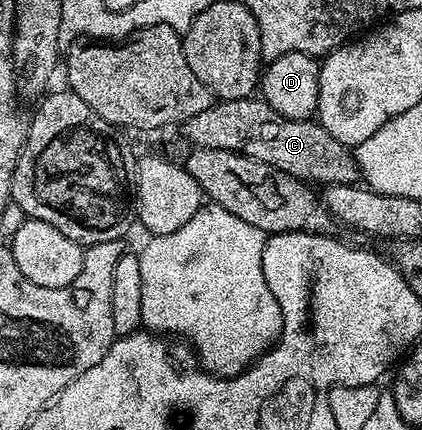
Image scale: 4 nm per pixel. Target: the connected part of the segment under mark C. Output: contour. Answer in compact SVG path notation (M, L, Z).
M263 98L213 102L206 110L194 114L194 118L184 121L182 131L185 138L189 140L189 145L210 150L241 152L244 156L254 158L258 162L266 162L290 174L295 180L303 180L312 186L356 184L361 179L360 164L356 161L353 149L349 145L338 142L338 138L334 138L334 134L327 132L315 119L291 120L278 114L278 110L271 108Z

